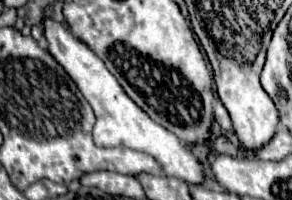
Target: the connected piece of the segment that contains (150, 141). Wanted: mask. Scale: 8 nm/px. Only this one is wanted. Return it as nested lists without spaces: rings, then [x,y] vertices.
[[[44,18],[44,38],[48,42],[46,52],[52,54],[52,58],[68,72],[68,76],[76,82],[78,90],[82,96],[90,102],[94,114],[96,114],[96,124],[94,124],[94,142],[98,146],[126,146],[132,150],[148,152],[152,154],[162,166],[166,176],[180,178],[188,184],[200,184],[204,174],[202,174],[202,164],[200,160],[186,150],[186,146],[180,144],[180,140],[156,124],[146,112],[142,112],[122,90],[118,80],[108,72],[104,62],[80,40],[76,38],[64,24],[56,22],[54,18]]]

